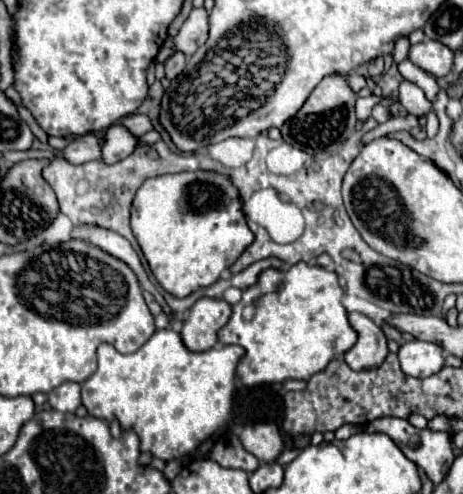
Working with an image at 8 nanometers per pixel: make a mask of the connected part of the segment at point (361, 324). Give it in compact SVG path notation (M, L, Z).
M350 312L348 320L354 332L358 334L358 340L348 352L344 352L344 362L352 370L378 368L388 354L382 328L360 312Z

